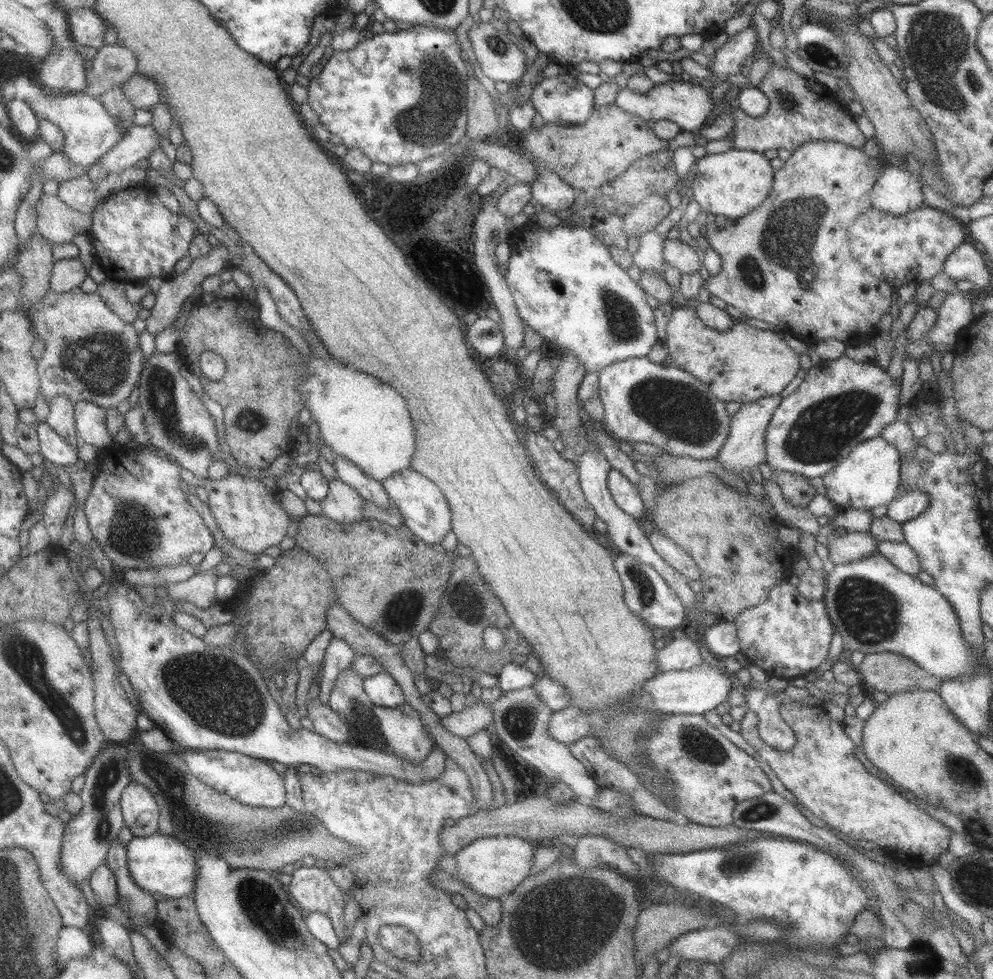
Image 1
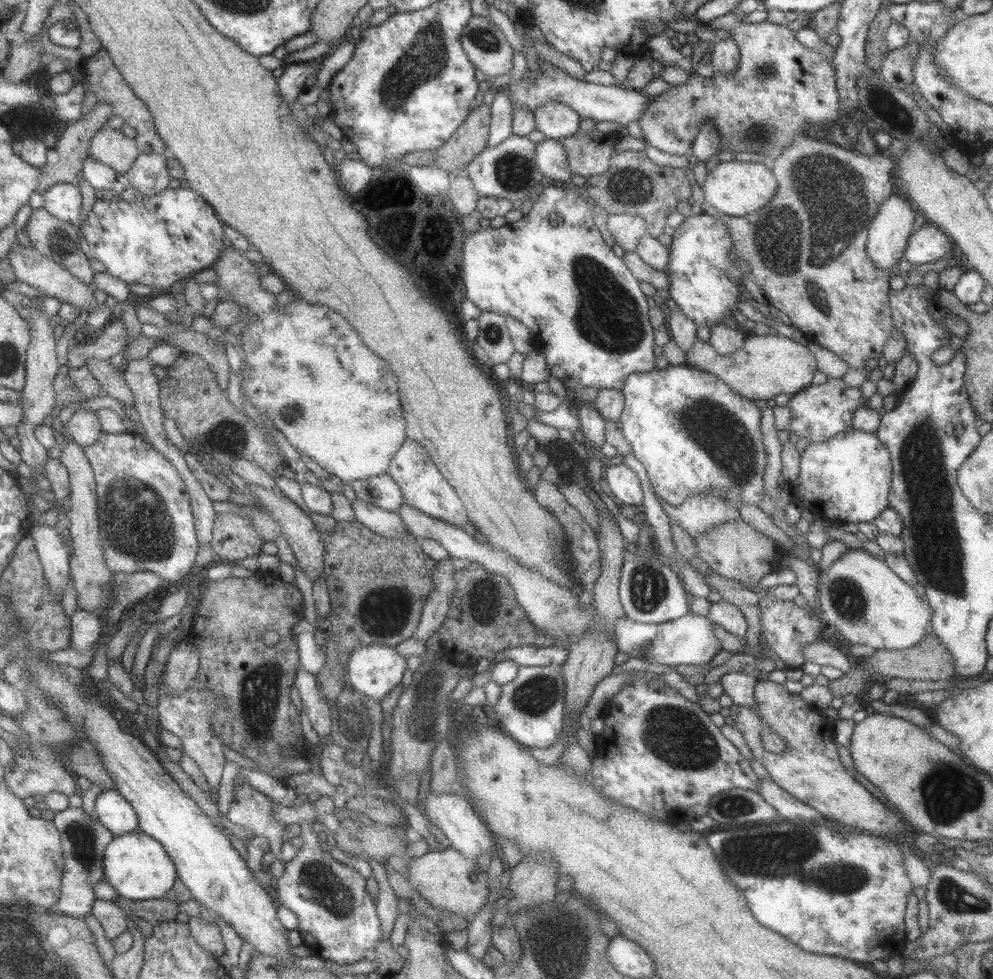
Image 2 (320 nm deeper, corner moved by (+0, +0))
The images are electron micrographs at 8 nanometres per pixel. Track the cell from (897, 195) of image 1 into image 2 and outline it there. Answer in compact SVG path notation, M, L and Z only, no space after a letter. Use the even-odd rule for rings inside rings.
M891 195L879 205L879 212L869 223L866 253L869 260L881 270L890 270L906 249L907 239L913 231L913 204L905 197Z

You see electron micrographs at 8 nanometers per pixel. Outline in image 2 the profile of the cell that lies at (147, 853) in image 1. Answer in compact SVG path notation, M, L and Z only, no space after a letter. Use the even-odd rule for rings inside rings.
M139 830L113 837L103 851L102 869L109 886L122 899L143 904L147 900L171 896L171 886L178 877L174 864L159 842Z

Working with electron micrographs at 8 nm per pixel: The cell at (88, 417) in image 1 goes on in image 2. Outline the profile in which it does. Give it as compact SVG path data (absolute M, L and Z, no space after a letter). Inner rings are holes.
M78 408L64 426L71 440L81 448L95 443L102 434L99 419L93 410Z

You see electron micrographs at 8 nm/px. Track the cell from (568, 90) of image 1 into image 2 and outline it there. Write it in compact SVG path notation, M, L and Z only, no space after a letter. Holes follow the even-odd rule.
M553 101L542 104L534 112L534 125L547 138L571 136L579 130L580 116L574 110Z

